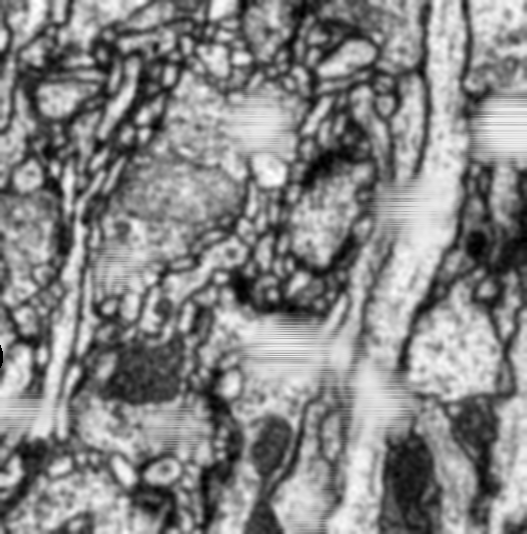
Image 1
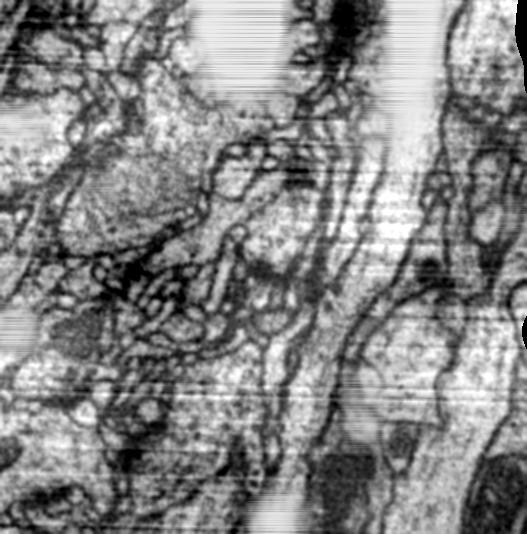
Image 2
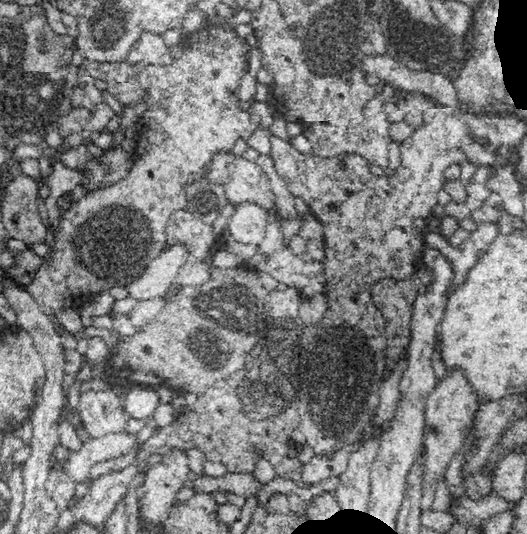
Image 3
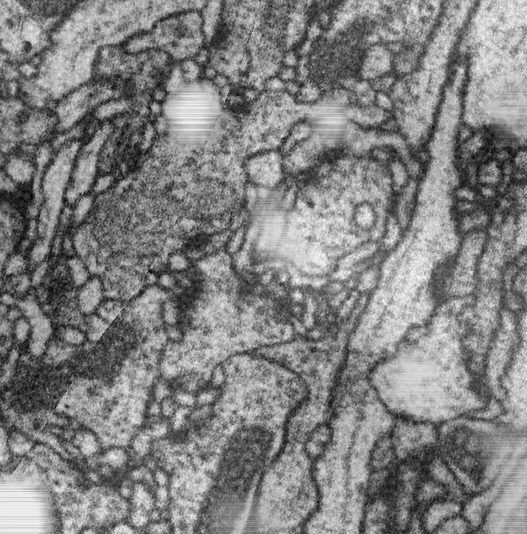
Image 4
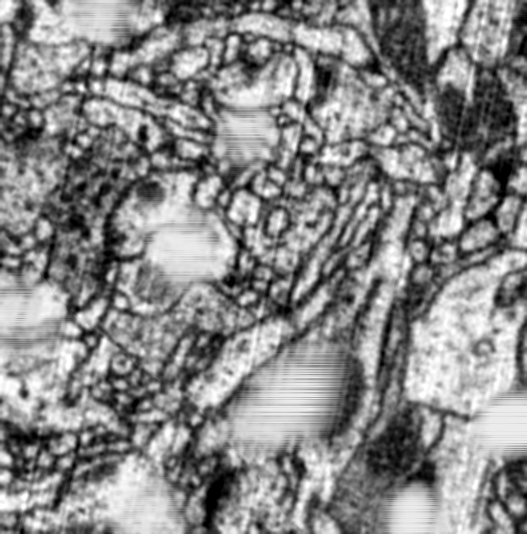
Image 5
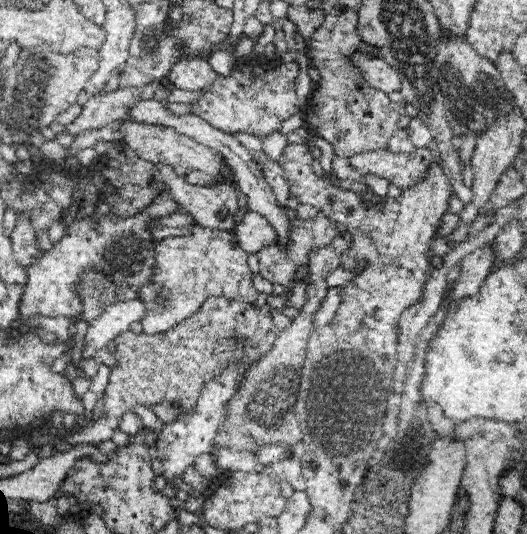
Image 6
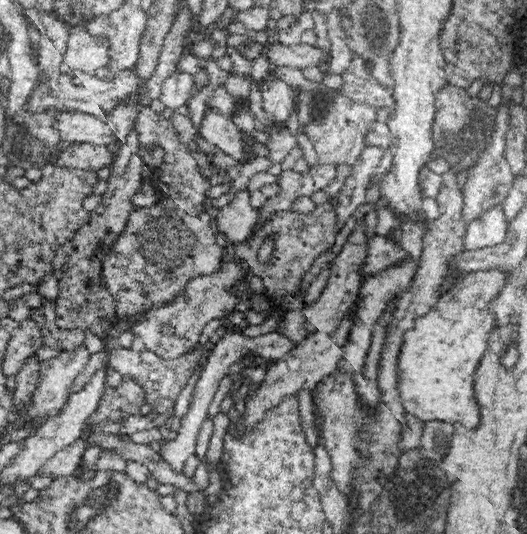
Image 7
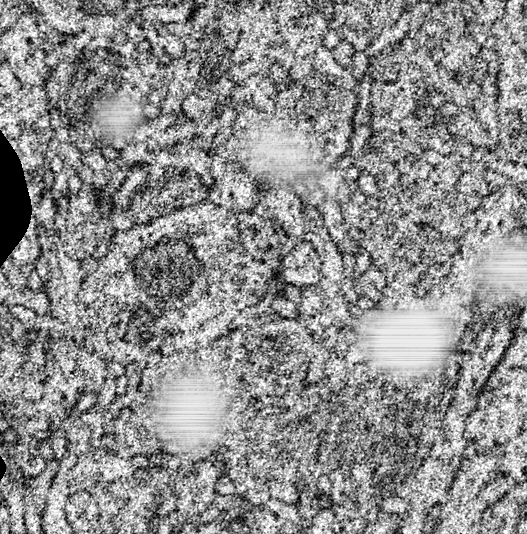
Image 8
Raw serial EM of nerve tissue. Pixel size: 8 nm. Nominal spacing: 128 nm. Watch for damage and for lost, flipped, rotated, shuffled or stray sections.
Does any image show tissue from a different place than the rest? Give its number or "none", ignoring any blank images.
none

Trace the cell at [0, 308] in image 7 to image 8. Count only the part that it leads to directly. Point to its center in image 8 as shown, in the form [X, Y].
[19, 276]

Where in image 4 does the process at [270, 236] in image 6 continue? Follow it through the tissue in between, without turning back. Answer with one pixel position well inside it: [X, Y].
[266, 168]

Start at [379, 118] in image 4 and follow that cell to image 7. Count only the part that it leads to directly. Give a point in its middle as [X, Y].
[380, 135]

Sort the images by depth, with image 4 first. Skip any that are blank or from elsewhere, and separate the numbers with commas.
4, 1, 2, 7, 5, 6, 8, 3

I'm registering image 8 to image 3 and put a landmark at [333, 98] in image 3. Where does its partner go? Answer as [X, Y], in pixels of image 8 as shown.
[431, 164]

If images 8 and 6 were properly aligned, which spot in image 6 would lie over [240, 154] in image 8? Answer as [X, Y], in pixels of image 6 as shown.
[180, 139]

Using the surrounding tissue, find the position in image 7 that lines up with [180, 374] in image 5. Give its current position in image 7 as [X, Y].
[201, 418]

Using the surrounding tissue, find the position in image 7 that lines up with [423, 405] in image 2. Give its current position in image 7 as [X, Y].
[458, 408]

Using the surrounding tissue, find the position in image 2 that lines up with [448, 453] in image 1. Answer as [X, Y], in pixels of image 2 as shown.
[375, 475]

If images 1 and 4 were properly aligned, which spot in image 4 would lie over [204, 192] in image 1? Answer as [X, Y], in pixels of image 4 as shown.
[200, 194]

